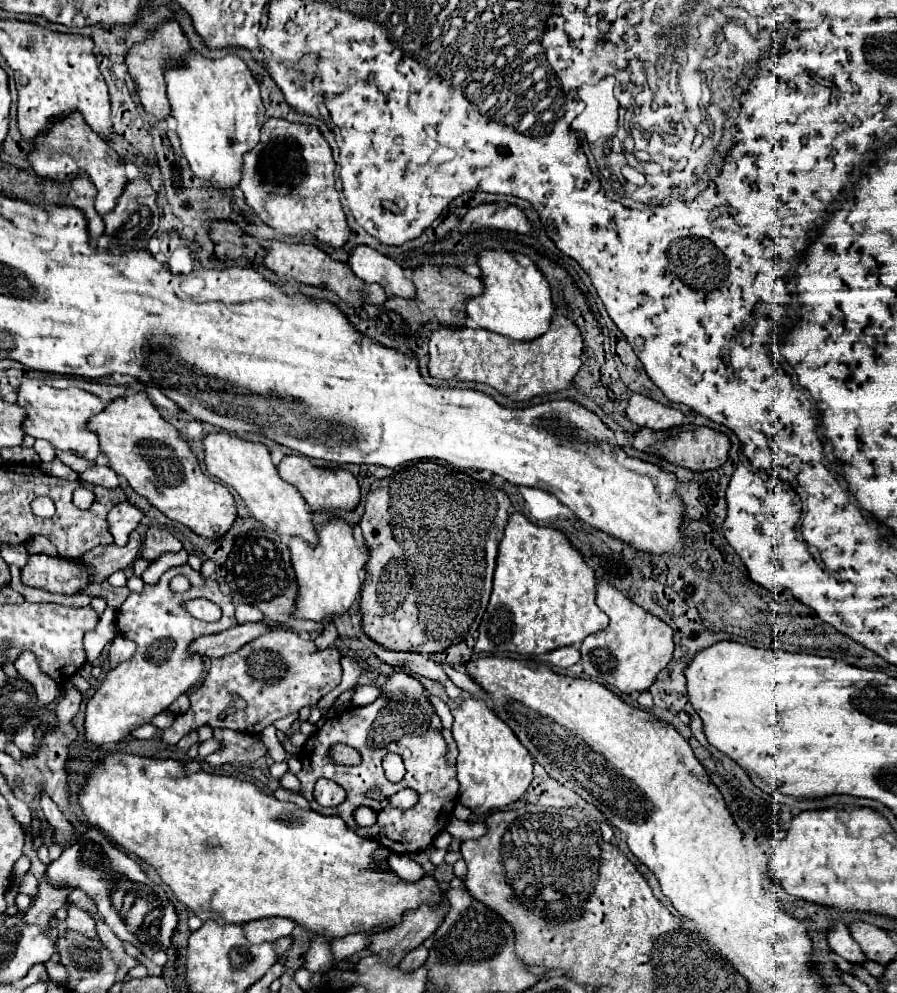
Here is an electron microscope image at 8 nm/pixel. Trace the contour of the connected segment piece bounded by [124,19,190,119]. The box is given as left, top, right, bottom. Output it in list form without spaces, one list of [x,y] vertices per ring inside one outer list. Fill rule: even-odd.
[[[166,19],[160,25],[156,25],[154,31],[148,31],[144,41],[134,43],[132,49],[126,53],[124,63],[128,67],[130,77],[136,83],[138,97],[140,97],[144,109],[158,119],[166,119],[170,115],[170,105],[168,105],[168,99],[166,99],[166,83],[164,83],[162,73],[164,73],[166,67],[174,65],[186,51],[190,51],[190,43],[188,43],[184,31],[182,31],[182,27],[178,25],[176,19]]]

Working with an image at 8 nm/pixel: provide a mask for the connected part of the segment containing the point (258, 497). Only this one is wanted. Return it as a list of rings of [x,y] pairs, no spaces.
[[[226,431],[210,433],[204,437],[204,463],[210,475],[218,477],[224,485],[232,487],[244,499],[254,519],[268,525],[280,535],[298,535],[308,543],[316,543],[308,503],[302,499],[300,493],[296,493],[294,485],[288,485],[284,479],[278,477],[276,465],[272,463],[266,445],[234,437]]]

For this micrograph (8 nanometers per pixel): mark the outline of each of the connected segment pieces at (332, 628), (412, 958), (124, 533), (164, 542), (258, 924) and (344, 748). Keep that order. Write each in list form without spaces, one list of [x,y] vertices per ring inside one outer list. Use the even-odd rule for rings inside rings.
[[[328,623],[328,627],[324,627],[324,631],[318,633],[318,637],[314,639],[314,643],[316,643],[318,649],[324,649],[324,647],[330,647],[336,641],[336,637],[338,637],[336,625],[334,623]]]
[[[420,945],[402,957],[400,969],[416,969],[416,965],[422,965],[426,961],[426,957],[428,957],[428,949],[424,945]]]
[[[128,501],[118,503],[110,513],[108,513],[108,523],[110,523],[110,531],[114,535],[114,543],[116,545],[124,545],[128,543],[128,535],[130,531],[134,531],[138,527],[138,523],[142,521],[144,511]]]
[[[150,527],[144,535],[144,545],[142,545],[142,557],[154,561],[166,551],[180,551],[182,543],[180,539],[174,537],[170,529],[162,527]]]
[[[268,917],[244,923],[246,939],[250,943],[264,943],[264,941],[276,941],[278,937],[288,937],[294,927],[296,923],[284,917]]]
[[[332,745],[328,751],[328,757],[338,765],[360,765],[362,761],[360,753],[348,745]]]

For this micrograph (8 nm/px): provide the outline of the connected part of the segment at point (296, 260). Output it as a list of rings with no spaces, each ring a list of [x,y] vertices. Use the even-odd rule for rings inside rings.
[[[270,239],[270,247],[266,249],[264,255],[264,265],[280,275],[288,275],[294,277],[300,283],[310,283],[310,285],[324,285],[328,289],[332,289],[340,299],[344,299],[348,305],[356,307],[360,311],[362,299],[370,301],[370,303],[384,303],[386,301],[386,293],[378,283],[366,283],[360,277],[356,277],[352,273],[352,269],[342,263],[342,261],[334,261],[326,251],[322,251],[316,245],[306,245],[306,243],[284,243],[278,239]]]

